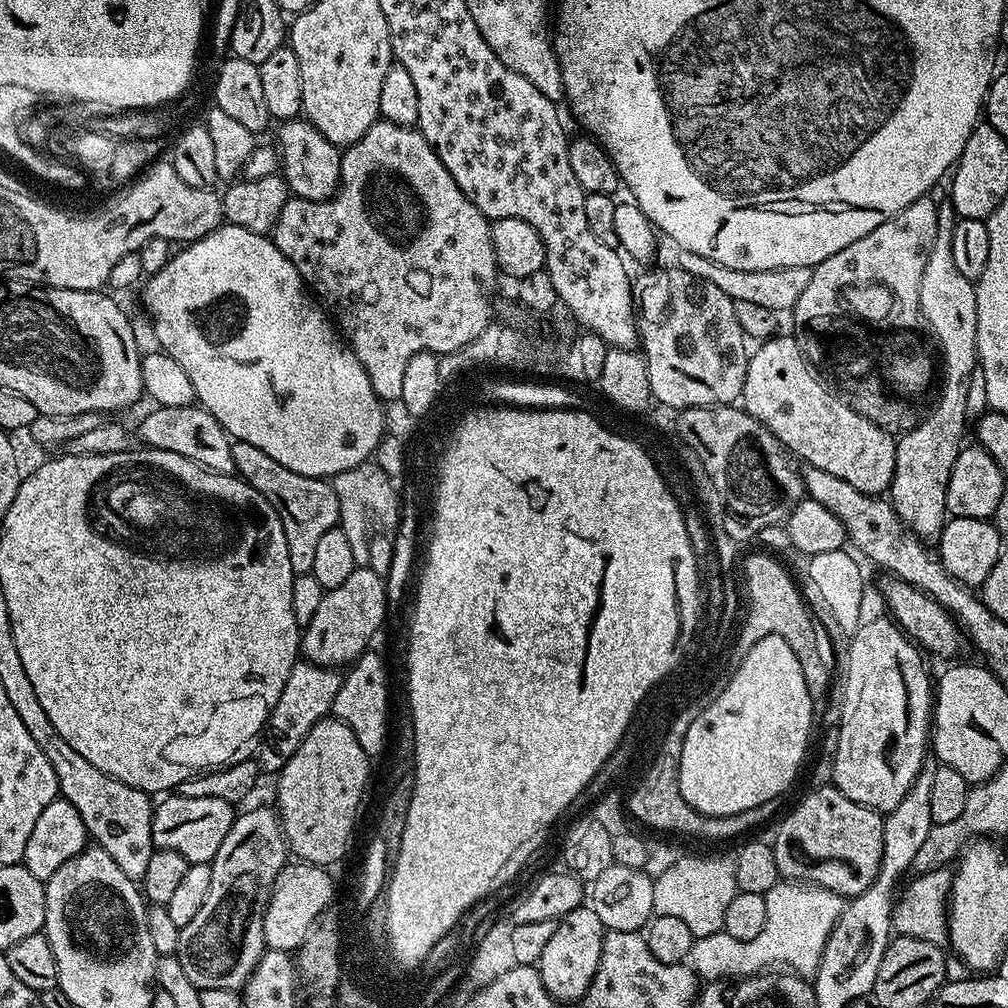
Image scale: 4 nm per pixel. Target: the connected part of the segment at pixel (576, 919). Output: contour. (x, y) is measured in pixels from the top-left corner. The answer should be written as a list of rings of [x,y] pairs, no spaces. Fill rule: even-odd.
[[[591,906],[570,910],[570,914],[566,914],[557,923],[550,943],[542,950],[538,971],[542,978],[542,986],[546,986],[546,990],[555,1000],[560,1001],[561,1005],[571,1005],[586,994],[598,970],[598,962],[602,958],[605,935],[606,929],[602,918],[594,914]]]

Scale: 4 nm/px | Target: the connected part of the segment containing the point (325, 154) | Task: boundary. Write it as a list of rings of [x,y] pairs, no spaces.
[[[297,118],[286,120],[279,125],[280,133],[277,134],[275,143],[278,145],[278,168],[284,177],[284,183],[292,196],[301,196],[303,200],[328,200],[335,196],[336,189],[340,187],[340,158],[341,149],[331,144],[313,124],[307,119]]]

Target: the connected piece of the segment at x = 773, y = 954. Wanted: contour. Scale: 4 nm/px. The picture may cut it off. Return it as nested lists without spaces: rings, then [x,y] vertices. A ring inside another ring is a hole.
[[[781,882],[766,895],[766,926],[758,938],[738,942],[723,931],[708,937],[696,937],[688,960],[697,977],[705,981],[743,978],[765,971],[764,964],[784,964],[785,969],[805,978],[815,977],[828,935],[844,912],[845,901],[836,892],[819,888],[811,882]]]

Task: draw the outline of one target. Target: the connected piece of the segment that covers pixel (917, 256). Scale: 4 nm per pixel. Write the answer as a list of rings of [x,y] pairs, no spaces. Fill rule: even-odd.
[[[931,195],[918,198],[906,206],[894,218],[882,222],[882,226],[874,226],[870,234],[858,238],[858,242],[850,242],[838,254],[830,254],[821,264],[812,269],[810,286],[802,290],[802,298],[794,305],[790,313],[791,323],[797,320],[812,320],[812,316],[820,316],[820,312],[828,312],[828,308],[838,303],[839,294],[847,293],[849,288],[858,284],[881,284],[890,290],[894,303],[904,307],[902,324],[909,324],[912,329],[921,323],[918,293],[922,287],[922,270],[926,267],[926,258],[930,258],[930,246],[934,246],[934,238],[938,232],[938,204],[932,201]]]

